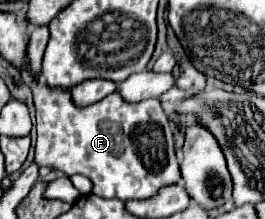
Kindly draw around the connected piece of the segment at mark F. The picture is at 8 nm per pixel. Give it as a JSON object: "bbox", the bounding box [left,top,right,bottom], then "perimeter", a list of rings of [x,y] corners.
{"bbox":[29,81,179,199],"perimeter":[[[29,81],[33,89],[35,109],[37,109],[37,143],[35,143],[35,163],[39,167],[51,167],[63,171],[67,177],[81,173],[91,179],[93,193],[103,199],[149,199],[157,195],[167,183],[179,183],[179,161],[173,147],[173,127],[159,103],[159,99],[145,99],[141,103],[125,103],[119,93],[111,93],[99,103],[85,109],[73,105],[69,91],[49,89],[45,83]]]}

